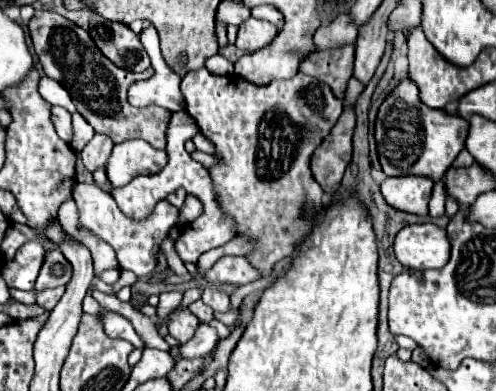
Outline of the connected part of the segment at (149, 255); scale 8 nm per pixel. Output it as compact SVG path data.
M80 183L74 191L74 201L80 211L80 227L94 231L98 237L102 237L108 245L114 247L120 269L130 269L138 277L150 275L154 271L162 239L168 237L168 231L178 223L178 209L172 203L168 203L166 199L158 201L156 209L152 211L152 217L146 217L144 221L132 221L130 217L124 217L112 195L108 195L96 185Z

